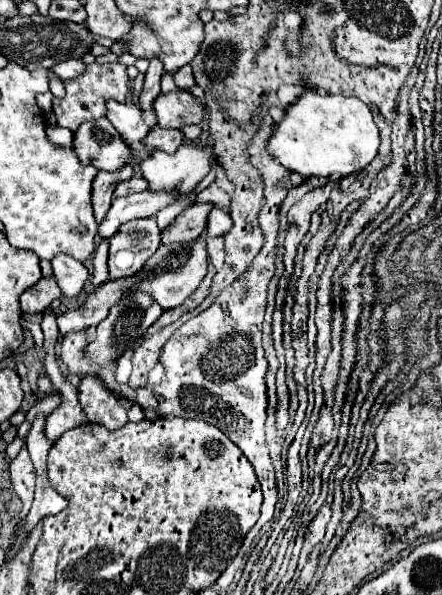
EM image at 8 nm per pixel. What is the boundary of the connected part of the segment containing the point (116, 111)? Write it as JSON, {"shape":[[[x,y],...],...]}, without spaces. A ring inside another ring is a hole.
{"shape":[[[108,102],[108,114],[106,118],[112,122],[112,126],[120,132],[124,140],[130,142],[130,148],[138,152],[140,158],[150,156],[154,150],[146,148],[142,144],[142,138],[148,134],[148,126],[142,122],[142,112],[136,104],[122,104],[122,102]]]}

